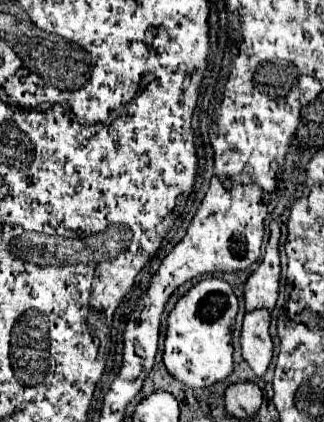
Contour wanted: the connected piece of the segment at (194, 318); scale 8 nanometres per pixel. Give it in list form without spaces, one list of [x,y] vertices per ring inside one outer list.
[[[203,278],[193,284],[167,316],[163,364],[169,374],[191,388],[205,388],[233,370],[231,324],[237,316],[237,296],[223,278]]]

